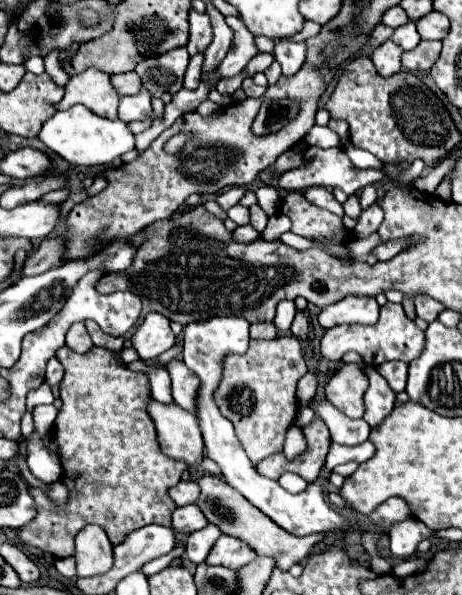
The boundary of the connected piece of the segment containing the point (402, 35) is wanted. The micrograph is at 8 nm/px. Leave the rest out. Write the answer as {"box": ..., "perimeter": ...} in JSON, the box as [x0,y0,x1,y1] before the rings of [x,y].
{"box":[391,22,421,50],"perimeter":[[[409,22],[409,24],[401,26],[401,28],[397,28],[397,30],[393,32],[391,40],[393,40],[395,44],[399,44],[403,50],[413,50],[413,48],[419,44],[421,38],[419,38],[419,34],[417,34],[415,24]]]}

